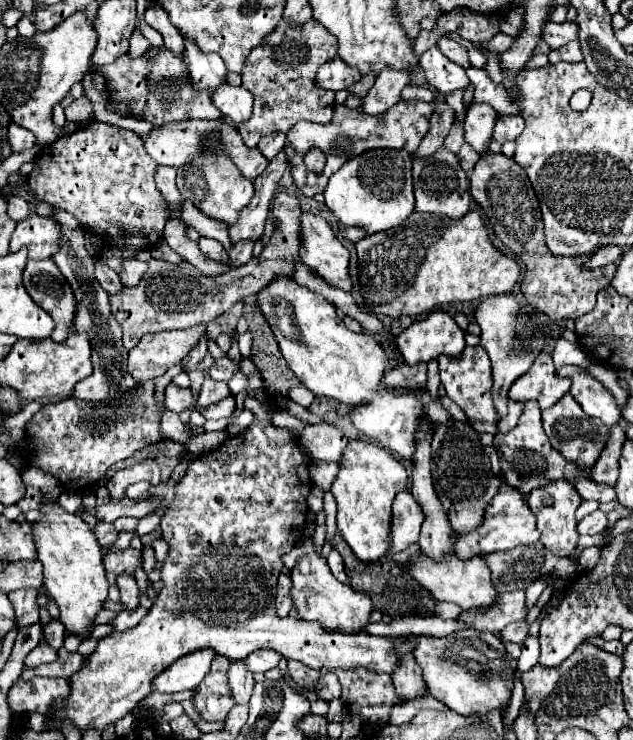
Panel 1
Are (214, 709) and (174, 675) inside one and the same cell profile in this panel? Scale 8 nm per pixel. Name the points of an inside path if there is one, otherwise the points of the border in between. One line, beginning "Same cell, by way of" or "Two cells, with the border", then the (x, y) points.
Two cells, with the border (195, 690), (202, 683), (207, 672), (210, 672), (212, 661), (214, 661), (217, 655)

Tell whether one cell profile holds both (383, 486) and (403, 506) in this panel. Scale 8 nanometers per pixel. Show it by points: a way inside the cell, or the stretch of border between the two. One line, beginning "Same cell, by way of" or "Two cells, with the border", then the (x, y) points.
Two cells, with the border (386, 556), (387, 550), (389, 550), (390, 546), (389, 530), (393, 502), (398, 493), (401, 493), (402, 491), (406, 490)

